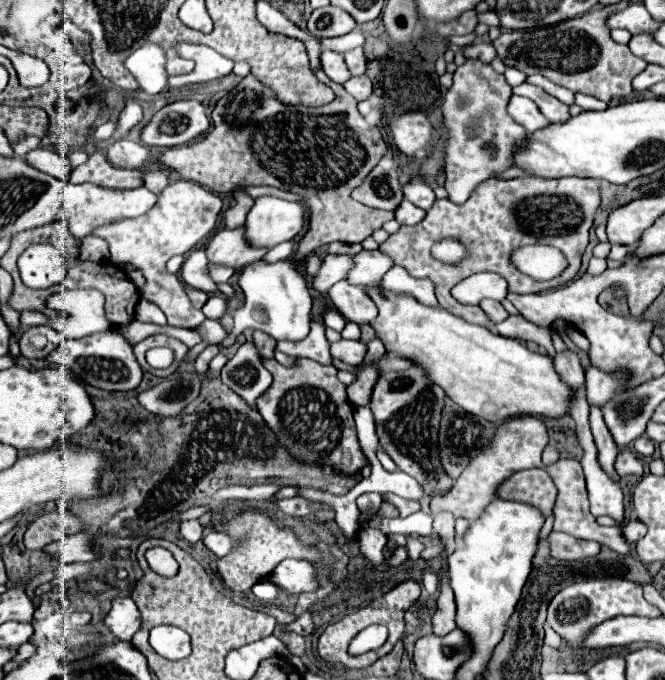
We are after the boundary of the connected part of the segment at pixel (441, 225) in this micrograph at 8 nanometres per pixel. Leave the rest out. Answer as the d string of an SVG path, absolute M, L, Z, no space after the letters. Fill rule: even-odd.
M518 177L518 179L492 179L484 181L480 189L464 203L454 205L448 199L436 199L428 209L426 217L414 227L400 227L394 235L388 237L386 243L380 245L382 253L388 253L396 265L404 267L412 277L428 277L436 285L438 303L464 317L470 323L482 327L494 327L494 321L474 305L458 303L450 289L462 279L480 273L492 271L502 275L508 281L510 293L540 293L544 289L556 289L574 279L580 269L582 253L588 245L588 231L594 221L594 213L600 205L600 181L598 179L580 179L580 177L562 177L562 179L542 179L542 177ZM440 237L456 237L468 249L468 261L460 265L444 265L430 257L428 247L432 241ZM530 243L546 243L560 249L568 261L568 267L562 275L550 281L536 281L518 273L512 265L510 255L514 249L530 245Z

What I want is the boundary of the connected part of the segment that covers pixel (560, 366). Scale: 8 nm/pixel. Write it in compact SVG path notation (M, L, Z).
M572 349L556 353L554 365L556 365L556 371L560 373L560 377L564 377L564 381L568 381L568 385L576 385L576 389L580 389L580 385L584 383L584 371L582 371L578 355Z

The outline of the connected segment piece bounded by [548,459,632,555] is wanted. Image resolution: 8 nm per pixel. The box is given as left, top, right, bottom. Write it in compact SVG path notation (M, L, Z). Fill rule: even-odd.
M572 459L556 461L554 465L548 467L548 473L558 487L558 499L554 505L554 517L556 517L554 519L554 531L564 531L564 533L574 535L578 539L600 541L600 545L606 545L620 555L632 555L632 545L624 539L620 527L600 527L596 523L596 519L588 507L588 491L586 491L586 483L584 483L582 465L578 461L572 461Z

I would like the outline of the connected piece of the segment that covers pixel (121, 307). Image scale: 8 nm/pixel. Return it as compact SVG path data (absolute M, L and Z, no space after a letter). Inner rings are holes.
M86 263L86 267L78 275L78 287L92 287L92 289L98 289L98 291L104 293L104 297L106 297L104 309L106 309L106 317L112 325L124 327L134 319L134 311L136 311L136 305L140 301L140 293L136 289L136 285L128 279L128 273L124 269L120 269L118 265Z

